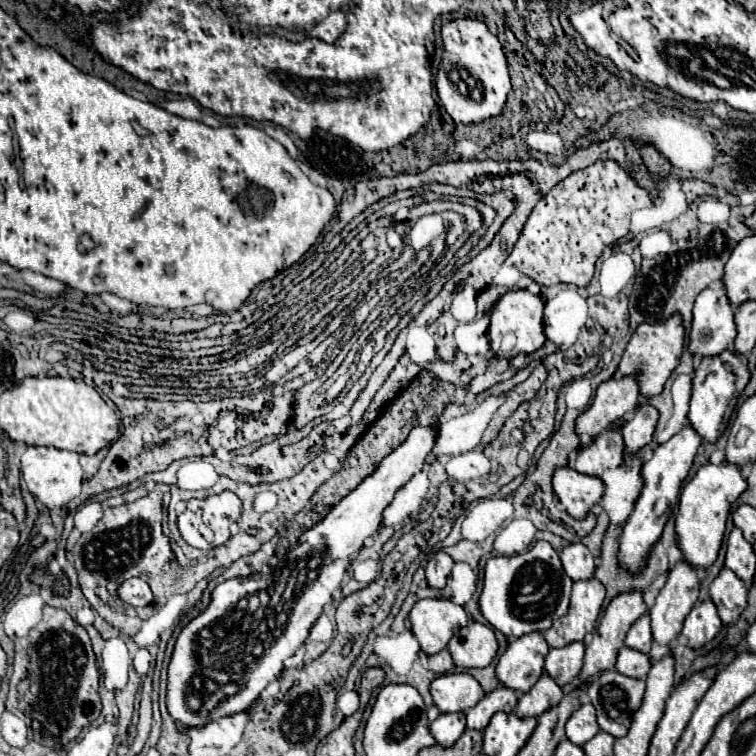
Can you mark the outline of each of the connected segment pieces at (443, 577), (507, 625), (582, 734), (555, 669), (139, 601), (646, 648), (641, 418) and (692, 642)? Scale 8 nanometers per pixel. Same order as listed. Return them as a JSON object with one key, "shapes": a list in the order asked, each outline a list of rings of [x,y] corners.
{"shapes":[[[[437,551],[425,565],[425,573],[427,573],[427,581],[429,581],[429,587],[435,587],[435,589],[443,589],[445,587],[445,581],[447,581],[447,575],[451,573],[451,567],[453,567],[453,559],[445,553],[445,551]]],[[[537,541],[523,555],[491,557],[487,561],[479,607],[489,625],[507,637],[521,637],[531,631],[547,631],[555,619],[569,611],[571,585],[573,581],[563,571],[557,551],[547,541]]],[[[583,701],[581,707],[569,717],[565,731],[567,731],[567,739],[571,739],[571,741],[575,741],[575,745],[583,747],[591,737],[595,737],[601,731],[597,725],[595,707],[589,701]]],[[[583,641],[567,643],[561,649],[553,647],[545,657],[545,671],[555,679],[559,687],[565,687],[581,673],[583,655],[585,655]]],[[[127,579],[123,581],[119,587],[117,587],[117,595],[121,601],[133,605],[133,607],[143,607],[143,605],[149,605],[153,601],[153,595],[151,595],[151,589],[145,581],[141,579]]],[[[643,615],[639,617],[631,629],[627,631],[625,637],[625,645],[631,649],[637,649],[641,653],[649,653],[651,645],[653,645],[653,633],[651,633],[651,617]]],[[[639,405],[635,409],[633,419],[629,419],[623,427],[621,427],[621,435],[625,439],[625,451],[635,453],[641,447],[645,447],[655,431],[655,425],[659,421],[659,411],[653,405]]],[[[711,599],[699,601],[687,615],[683,625],[683,635],[687,637],[687,645],[693,649],[703,647],[707,641],[711,641],[719,631],[723,623],[717,615],[717,607]]]]}

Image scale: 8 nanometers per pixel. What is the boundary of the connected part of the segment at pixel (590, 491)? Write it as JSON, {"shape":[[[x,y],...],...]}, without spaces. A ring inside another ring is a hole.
{"shape":[[[557,467],[553,473],[553,491],[573,517],[585,517],[601,499],[605,485],[599,477],[583,475],[571,467]]]}

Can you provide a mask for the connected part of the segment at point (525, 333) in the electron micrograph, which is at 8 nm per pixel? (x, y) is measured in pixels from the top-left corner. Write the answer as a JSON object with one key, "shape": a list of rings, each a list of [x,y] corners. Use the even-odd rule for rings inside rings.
{"shape":[[[527,289],[521,291],[507,291],[505,295],[499,297],[495,311],[491,313],[491,321],[489,321],[489,337],[491,337],[491,349],[497,357],[513,357],[517,353],[533,353],[537,349],[541,349],[547,343],[545,331],[543,331],[543,299],[541,295],[533,295]],[[511,335],[515,337],[515,345],[509,349],[503,345],[505,337]]]}

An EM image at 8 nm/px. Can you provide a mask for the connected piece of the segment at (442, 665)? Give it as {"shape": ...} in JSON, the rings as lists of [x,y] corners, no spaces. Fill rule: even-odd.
{"shape":[[[443,649],[443,651],[435,653],[435,655],[431,655],[429,661],[427,661],[427,667],[429,667],[431,671],[435,671],[437,675],[443,675],[443,673],[451,671],[455,665],[453,665],[453,657],[451,657],[449,649]]]}

